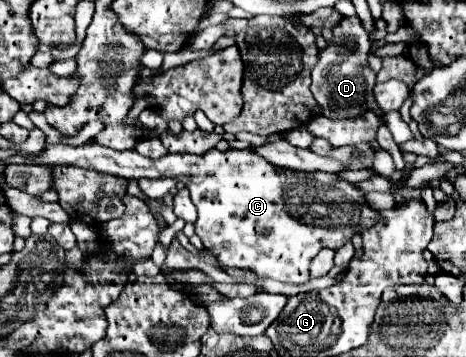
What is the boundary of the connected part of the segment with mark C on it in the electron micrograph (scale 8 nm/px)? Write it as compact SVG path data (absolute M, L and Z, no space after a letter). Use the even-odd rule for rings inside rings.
M87 141L79 147L57 143L41 149L37 155L25 155L25 153L17 153L17 155L31 161L39 161L41 165L47 165L47 167L77 165L77 167L95 169L101 173L111 173L111 175L119 175L123 179L135 179L135 181L171 177L183 183L191 191L191 199L199 211L199 217L195 221L195 233L203 241L205 249L211 251L221 265L249 269L257 277L269 277L269 279L277 279L293 285L303 285L309 281L309 265L323 247L339 249L355 233L363 233L365 229L375 225L375 221L379 221L379 211L375 211L365 201L365 193L355 183L349 183L335 173L321 173L321 171L303 173L287 167L277 167L269 163L265 157L261 157L259 153L249 149L241 149L241 151L211 149L199 157L169 153L161 159L147 159L137 151L115 151L99 143Z

